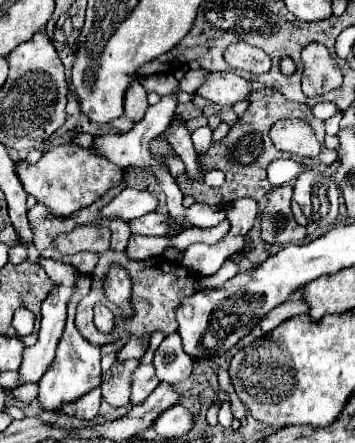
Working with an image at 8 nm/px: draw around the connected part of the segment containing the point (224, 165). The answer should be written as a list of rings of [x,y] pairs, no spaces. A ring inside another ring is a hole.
[[[261,88],[261,90],[255,90],[251,96],[249,96],[249,110],[247,114],[235,122],[235,126],[231,126],[229,134],[223,138],[221,144],[213,142],[211,150],[207,156],[199,158],[199,164],[201,164],[201,170],[205,172],[207,168],[217,168],[217,170],[223,170],[227,180],[221,188],[209,188],[205,186],[203,182],[197,182],[197,184],[191,184],[187,180],[187,176],[181,176],[179,178],[179,188],[183,194],[191,194],[195,198],[195,202],[201,202],[201,204],[209,204],[209,206],[221,206],[221,208],[227,208],[229,202],[235,202],[243,196],[251,196],[255,200],[261,200],[263,196],[267,196],[271,192],[271,184],[267,180],[267,166],[273,162],[273,160],[279,160],[279,158],[287,158],[287,154],[279,152],[271,138],[269,138],[269,128],[279,120],[279,118],[305,118],[310,126],[314,129],[317,139],[322,143],[322,150],[317,157],[320,163],[324,165],[332,165],[337,160],[337,152],[333,149],[329,149],[324,145],[324,139],[326,136],[324,121],[319,120],[313,116],[311,107],[307,104],[297,104],[293,100],[285,100],[285,96],[281,96],[279,92],[273,92],[271,88]]]

